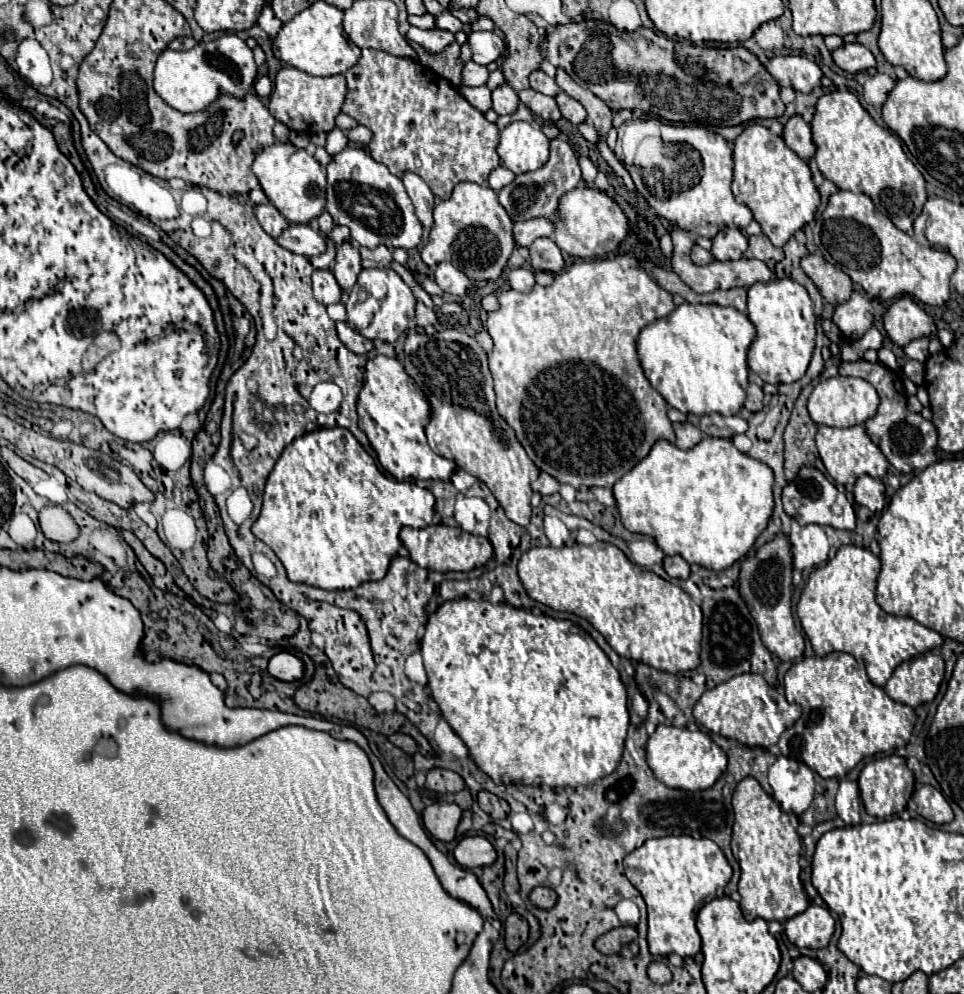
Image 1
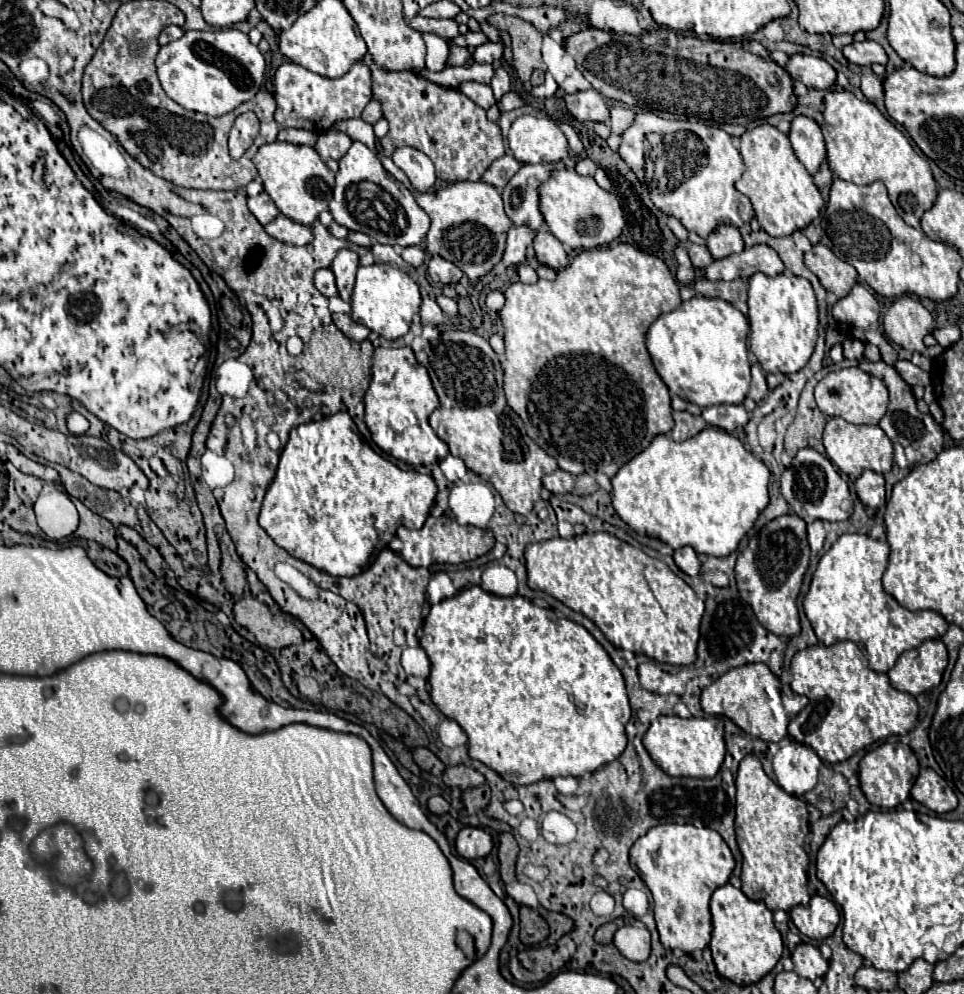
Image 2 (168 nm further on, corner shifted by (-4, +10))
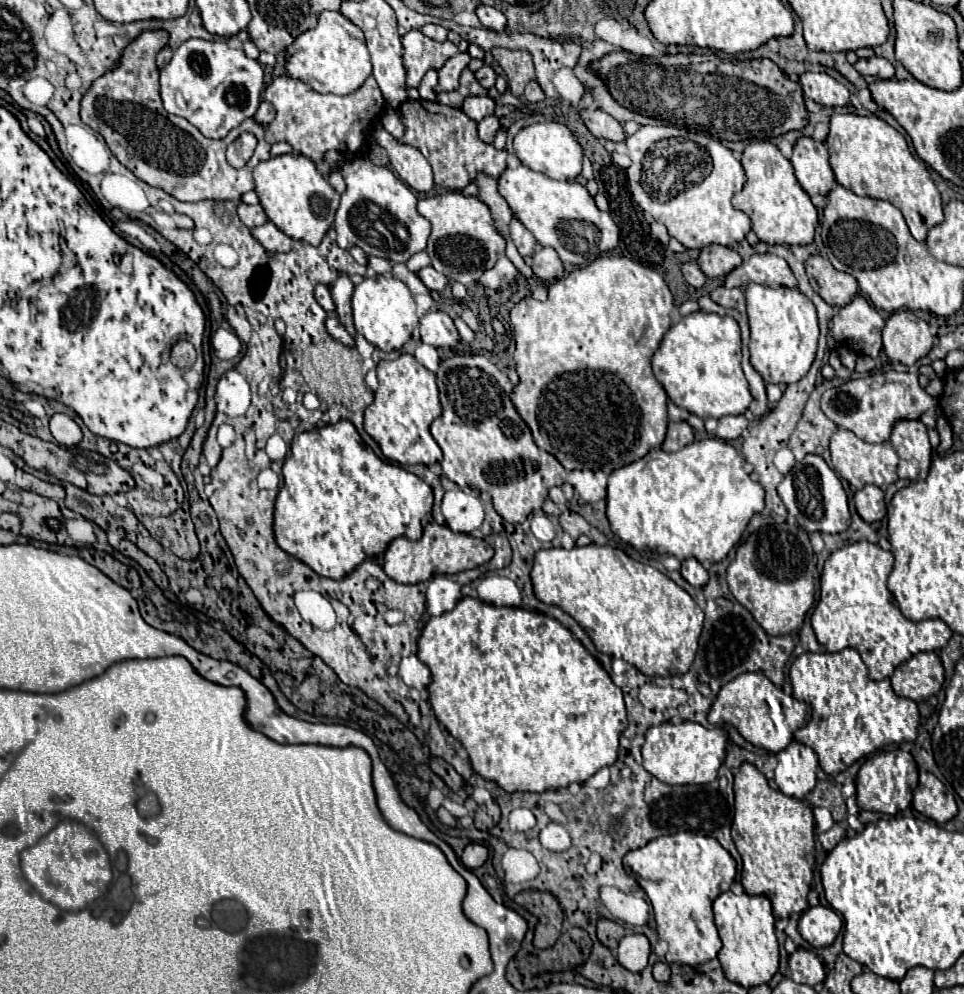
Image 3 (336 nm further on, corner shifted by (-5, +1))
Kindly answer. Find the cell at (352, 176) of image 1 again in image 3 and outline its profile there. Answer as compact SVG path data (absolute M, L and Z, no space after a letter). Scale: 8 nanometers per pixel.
M368 157L346 161L340 169L348 189L340 199L334 229L342 249L360 247L366 255L384 257L392 263L406 263L414 253L426 249L430 223L416 211L416 195L388 167L374 165Z

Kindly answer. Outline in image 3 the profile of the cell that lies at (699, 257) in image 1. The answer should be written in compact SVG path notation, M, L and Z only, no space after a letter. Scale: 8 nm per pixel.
M696 261L682 265L682 275L684 275L684 281L690 287L694 287L694 289L700 289L706 283L706 277L702 275L702 271L700 271L700 267L698 267Z

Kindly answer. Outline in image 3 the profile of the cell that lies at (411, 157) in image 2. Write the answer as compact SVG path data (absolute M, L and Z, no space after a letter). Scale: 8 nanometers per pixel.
M386 129L374 131L374 141L386 149L392 169L406 185L410 185L414 191L422 191L422 193L432 189L432 185L434 185L432 167L430 167L428 159L416 147L400 143Z

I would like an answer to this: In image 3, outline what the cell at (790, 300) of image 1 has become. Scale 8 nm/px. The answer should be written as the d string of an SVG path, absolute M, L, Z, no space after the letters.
M750 283L746 289L746 312L748 323L750 323L750 363L752 363L752 367L762 375L764 383L776 383L776 385L796 383L798 379L802 379L802 375L806 375L806 371L810 369L814 355L816 355L816 345L818 345L820 336L816 307L798 289L788 289L788 287L772 289L772 287L758 285L758 283Z

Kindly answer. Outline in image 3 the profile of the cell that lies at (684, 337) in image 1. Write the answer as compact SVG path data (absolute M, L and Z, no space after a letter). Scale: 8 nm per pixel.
M696 311L670 327L660 349L654 353L652 369L668 397L700 419L742 415L752 395L740 367L740 327L732 317Z

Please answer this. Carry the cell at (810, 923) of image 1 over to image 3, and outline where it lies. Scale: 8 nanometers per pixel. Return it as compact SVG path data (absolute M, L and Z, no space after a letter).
M816 905L808 907L798 923L800 935L812 945L812 947L828 947L834 943L836 935L840 933L842 919L836 911Z

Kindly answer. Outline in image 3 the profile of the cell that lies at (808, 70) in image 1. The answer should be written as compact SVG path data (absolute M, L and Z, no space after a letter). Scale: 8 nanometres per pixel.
M804 73L800 75L800 85L804 95L820 105L842 107L850 103L848 89L826 73Z

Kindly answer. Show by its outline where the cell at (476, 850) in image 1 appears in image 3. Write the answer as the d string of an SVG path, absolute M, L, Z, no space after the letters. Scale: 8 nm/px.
M472 843L472 845L468 845L468 847L464 849L464 853L462 853L462 863L464 863L468 869L476 869L476 867L482 867L482 865L484 865L486 857L488 857L488 849L482 847L482 845Z

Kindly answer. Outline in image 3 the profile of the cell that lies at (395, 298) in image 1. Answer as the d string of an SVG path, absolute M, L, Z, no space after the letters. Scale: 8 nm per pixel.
M366 277L362 283L354 287L352 295L352 317L354 317L354 327L358 333L362 333L374 347L390 353L400 349L412 335L412 329L418 325L418 315L416 315L416 303L412 299L410 289L394 279L394 277Z

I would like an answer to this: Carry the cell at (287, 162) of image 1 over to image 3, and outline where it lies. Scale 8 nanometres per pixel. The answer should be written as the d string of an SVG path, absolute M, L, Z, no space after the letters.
M286 153L280 157L270 157L268 161L258 163L254 169L256 195L270 223L274 223L280 231L296 241L304 241L308 245L320 245L322 237L334 223L334 213L340 203L340 195L332 189L332 185L320 175L316 165L300 155Z

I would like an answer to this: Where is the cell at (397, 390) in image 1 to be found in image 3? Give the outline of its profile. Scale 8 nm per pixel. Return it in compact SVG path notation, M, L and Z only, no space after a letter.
M408 353L394 361L380 361L376 373L380 385L374 393L374 403L366 409L364 415L366 433L380 445L382 453L398 465L438 463L442 459L442 449L430 435L430 423L442 413L436 375Z

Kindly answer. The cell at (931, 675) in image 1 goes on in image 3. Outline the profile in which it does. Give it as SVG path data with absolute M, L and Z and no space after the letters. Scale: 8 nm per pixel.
M934 651L918 653L898 665L890 677L896 695L908 697L916 703L936 695L944 685L944 667Z

